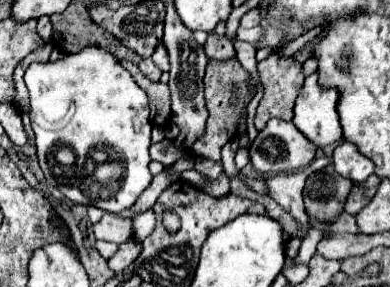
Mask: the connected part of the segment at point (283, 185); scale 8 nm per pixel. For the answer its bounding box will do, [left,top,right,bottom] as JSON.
[266,157,331,225]

